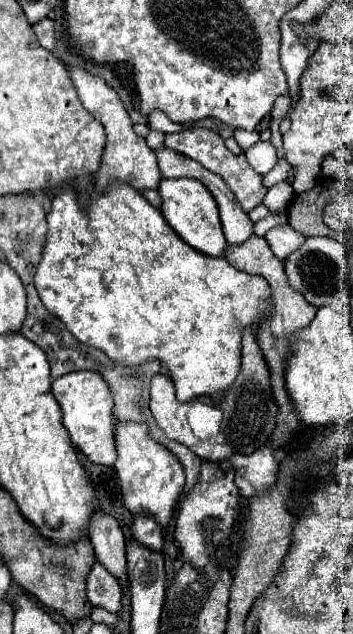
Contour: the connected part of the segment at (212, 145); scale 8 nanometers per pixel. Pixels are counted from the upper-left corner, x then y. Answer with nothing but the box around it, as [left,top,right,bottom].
[165,129,267,213]

